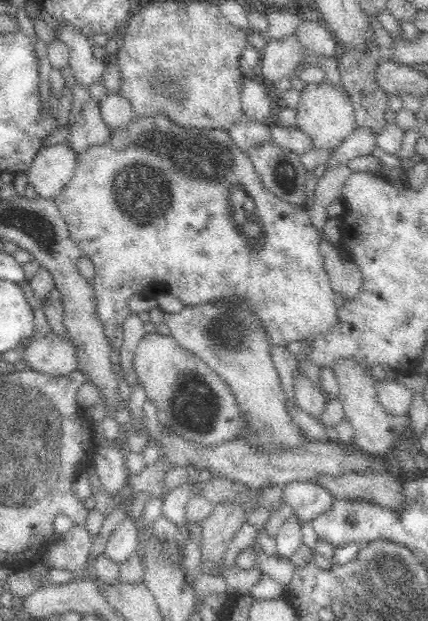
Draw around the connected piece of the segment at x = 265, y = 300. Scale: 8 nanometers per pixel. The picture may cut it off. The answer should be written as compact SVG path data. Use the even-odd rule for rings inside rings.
M158 113L149 117L134 115L125 125L115 128L109 133L108 138L101 143L89 146L77 155L77 165L70 182L62 188L62 191L54 199L60 215L65 221L70 232L70 237L80 257L86 256L94 265L94 276L90 278L90 286L93 289L95 300L95 317L102 325L104 337L110 347L119 349L123 344L123 327L128 316L133 312L128 306L128 301L134 293L152 290L154 294L172 293L178 297L185 306L206 306L206 304L231 304L231 306L246 307L258 321L262 331L268 337L270 346L284 347L291 342L302 341L306 337L315 337L330 330L330 326L336 324L335 312L337 304L334 301L334 289L330 278L323 266L324 258L319 252L320 236L316 233L309 213L298 209L284 200L278 199L268 187L262 183L262 177L258 176L253 162L242 149L238 148L231 140L227 130L203 129L182 126L172 121L166 113ZM140 180L142 180L142 202L140 202ZM230 214L232 224L230 224Z

